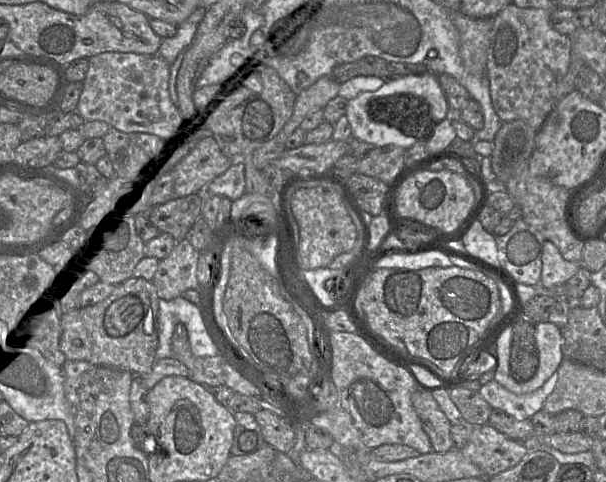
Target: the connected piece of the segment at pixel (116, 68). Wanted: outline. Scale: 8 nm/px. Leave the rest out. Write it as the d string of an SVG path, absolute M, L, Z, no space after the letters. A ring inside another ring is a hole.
M103 52L88 58L77 112L84 121L104 121L111 127L130 133L149 133L167 142L183 137L183 120L181 110L173 103L169 93L170 65L161 56L137 53Z

